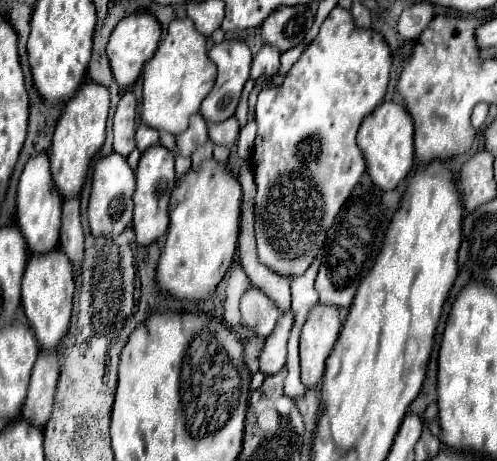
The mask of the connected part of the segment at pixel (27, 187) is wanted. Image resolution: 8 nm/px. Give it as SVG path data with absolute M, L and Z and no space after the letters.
M38 153L30 157L26 163L20 183L18 183L18 229L22 229L22 235L28 243L28 249L32 253L48 253L50 249L58 247L58 233L60 233L60 213L62 213L62 197L50 177L50 159L46 153Z

